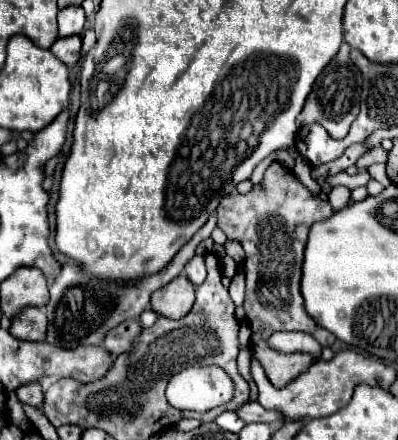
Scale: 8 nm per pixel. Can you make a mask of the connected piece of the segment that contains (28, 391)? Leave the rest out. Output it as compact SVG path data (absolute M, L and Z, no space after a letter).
M34 381L34 383L26 383L26 385L18 387L16 397L22 403L28 403L28 405L40 409L42 407L42 401L44 401L44 391L42 391L42 385L38 381Z

